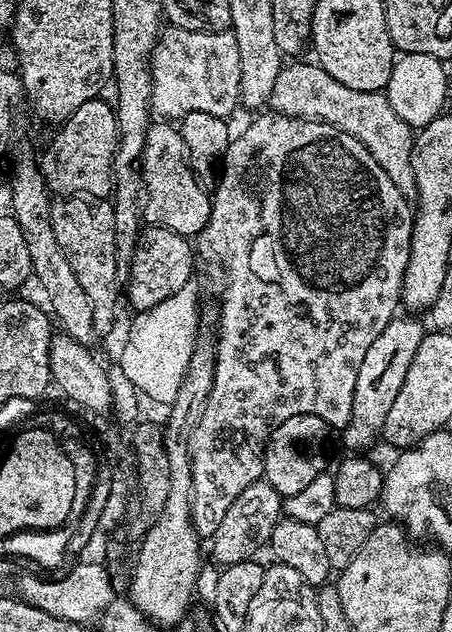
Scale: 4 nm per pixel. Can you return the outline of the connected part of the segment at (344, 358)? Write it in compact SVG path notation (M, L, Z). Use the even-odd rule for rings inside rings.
M278 114L270 115L257 117L240 136L238 133L231 143L227 145L227 152L223 155L221 171L218 173L217 183L214 185L213 195L211 196L209 222L205 222L205 226L193 240L193 248L197 253L198 259L200 261L212 260L213 263L220 264L223 267L224 280L223 301L219 304L219 337L216 338L215 346L213 346L215 377L213 378L211 387L206 389L205 396L207 396L207 401L204 404L202 401L201 411L198 413L191 434L187 438L187 452L191 455L191 522L195 526L196 533L203 538L210 538L214 534L217 526L221 523L221 518L224 518L225 512L236 501L237 496L251 483L256 483L260 480L263 475L263 452L267 449L267 443L273 434L273 430L277 426L281 426L281 422L285 422L285 418L293 418L297 414L313 414L317 418L324 420L327 423L328 429L341 430L346 426L349 422L349 414L353 410L353 386L357 386L357 370L361 370L361 361L365 359L365 350L369 350L369 346L375 341L377 334L381 334L381 330L385 330L385 326L389 326L389 322L395 319L397 313L400 311L402 280L405 278L405 266L409 264L413 208L409 200L403 197L406 195L401 194L401 189L389 178L389 174L385 174L385 170L381 170L377 158L373 158L373 154L369 154L369 150L365 150L365 146L361 142L357 142L357 138L353 138L349 134L337 130L331 124L323 123L322 120L304 120L297 116L280 116Z

